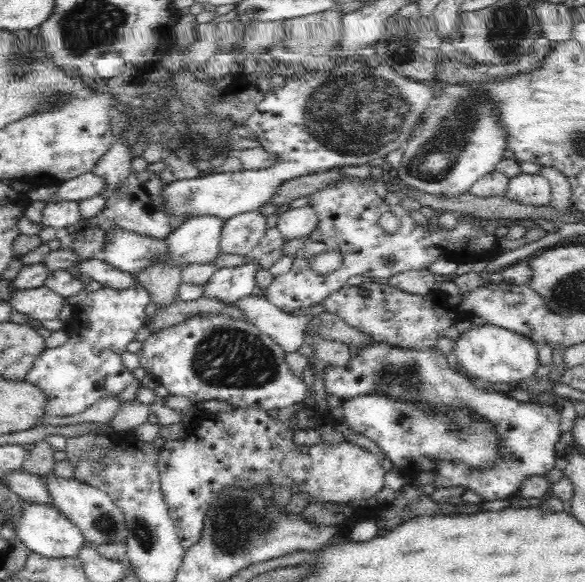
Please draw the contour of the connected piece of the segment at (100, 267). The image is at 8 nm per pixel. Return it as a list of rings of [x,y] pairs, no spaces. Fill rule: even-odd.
[[[99,256],[84,259],[75,266],[81,274],[88,275],[92,281],[100,283],[104,288],[122,290],[139,284],[136,275],[115,269],[112,265],[106,264]]]

